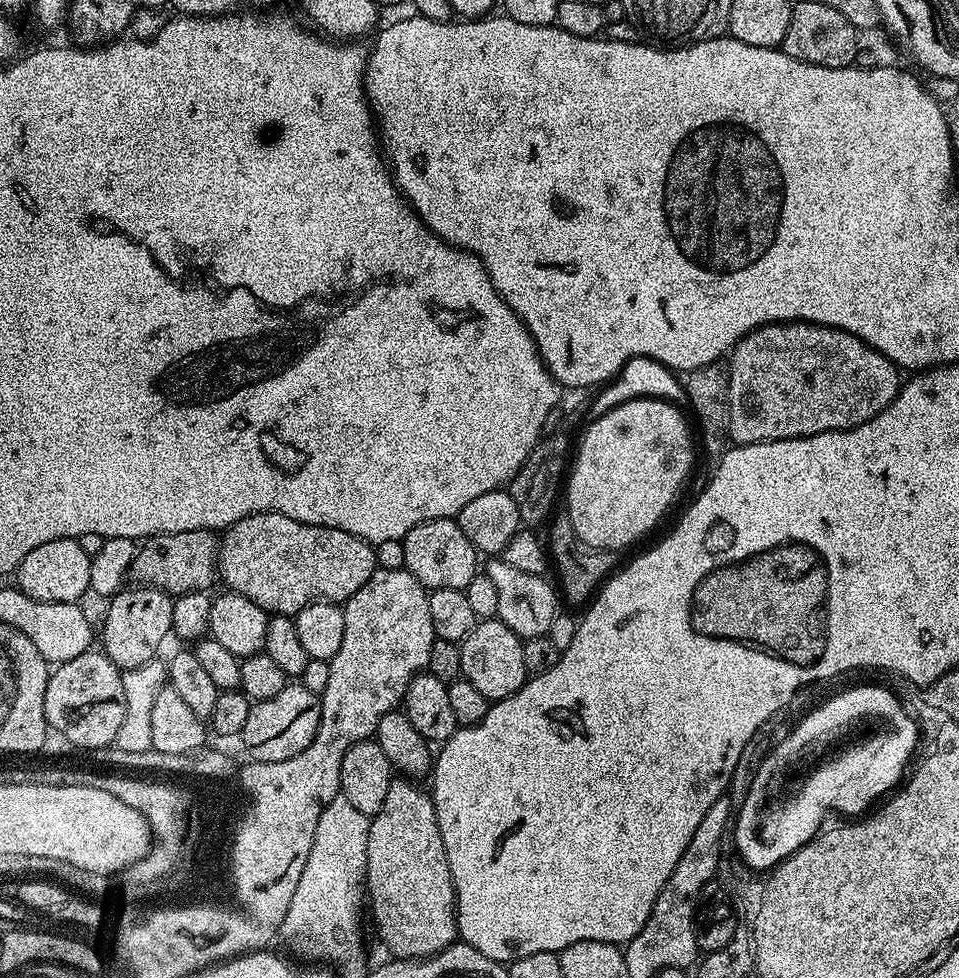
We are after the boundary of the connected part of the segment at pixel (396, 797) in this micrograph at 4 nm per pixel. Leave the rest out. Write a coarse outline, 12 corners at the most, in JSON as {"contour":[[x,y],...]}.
{"contour":[[393,779],[369,819],[366,900],[402,960],[458,940],[436,807]]}

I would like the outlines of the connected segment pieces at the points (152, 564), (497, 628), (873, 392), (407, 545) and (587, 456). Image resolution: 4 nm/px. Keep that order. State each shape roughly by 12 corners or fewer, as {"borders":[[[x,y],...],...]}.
{"borders":[[[203,528],[151,537],[130,576],[175,598],[211,589],[220,541]],[[498,618],[459,641],[462,676],[489,702],[529,675],[524,641]],[[789,322],[732,347],[736,446],[856,428],[896,365],[846,330]],[[455,519],[406,534],[404,567],[425,588],[465,588],[476,547]],[[667,400],[589,423],[566,476],[583,544],[628,548],[692,468]]]}

